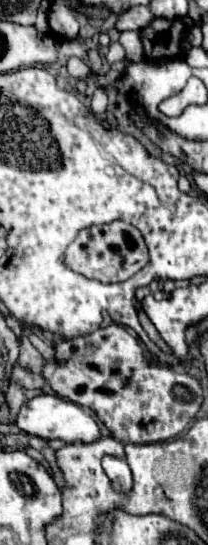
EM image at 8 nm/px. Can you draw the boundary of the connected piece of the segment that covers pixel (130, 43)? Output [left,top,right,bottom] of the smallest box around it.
[118,31,144,61]

